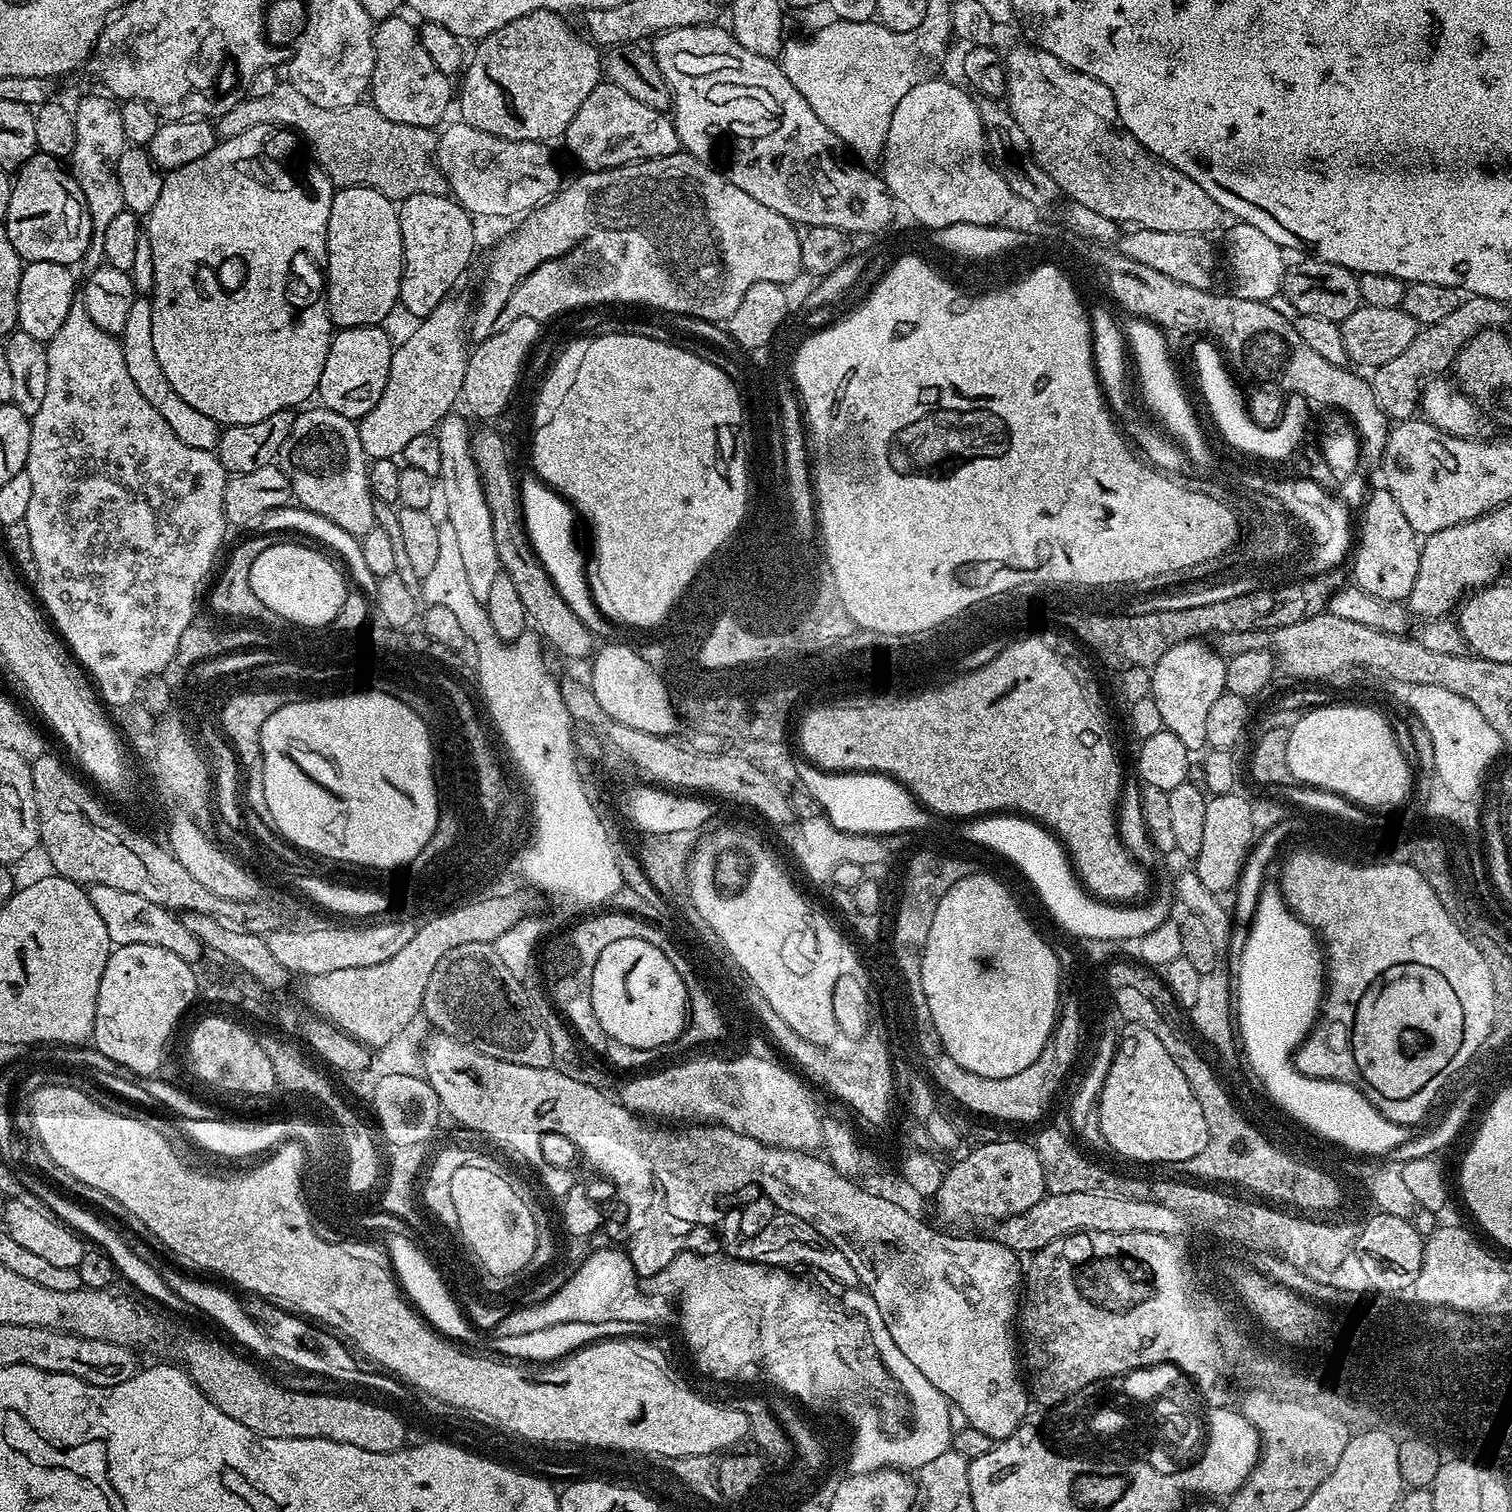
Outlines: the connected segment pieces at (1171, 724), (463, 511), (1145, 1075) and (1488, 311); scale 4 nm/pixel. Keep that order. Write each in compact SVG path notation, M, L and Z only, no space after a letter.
M1194 639L1178 642L1177 645L1170 646L1162 658L1150 669L1152 673L1151 695L1154 702L1158 702L1158 711L1162 714L1162 722L1167 732L1174 734L1174 738L1179 738L1182 746L1186 746L1189 754L1200 754L1206 748L1206 713L1210 711L1210 705L1222 693L1226 691L1226 670L1228 665L1225 657L1220 657L1214 649L1203 639Z
M449 414L437 427L436 435L441 447L441 471L438 477L440 496L446 504L447 523L454 526L461 547L462 562L465 563L466 576L470 581L474 598L487 603L491 583L501 575L500 555L497 550L497 538L494 534L493 516L486 502L484 486L472 453L470 430L467 422L457 414Z
M1129 1024L1119 1033L1116 1053L1110 1063L1109 1074L1102 1086L1098 1101L1100 1112L1100 1132L1104 1140L1117 1152L1117 1157L1147 1157L1148 1159L1180 1159L1199 1152L1204 1146L1205 1126L1200 1108L1188 1090L1190 1082L1178 1070L1178 1062L1170 1058L1170 1050L1162 1046L1162 1041L1137 1024Z
M1469 295L1467 298L1461 299L1460 305L1454 310L1454 314L1446 314L1446 318L1442 318L1442 322L1434 322L1421 327L1420 333L1414 338L1414 342L1410 342L1410 346L1406 350L1402 350L1402 354L1398 354L1398 358L1390 358L1390 362L1375 368L1370 376L1370 383L1374 390L1374 402L1378 402L1378 406L1384 411L1389 421L1399 422L1413 419L1417 415L1420 394L1426 381L1429 378L1437 377L1439 374L1447 373L1444 371L1447 368L1449 371L1456 356L1464 349L1465 342L1474 338L1474 334L1479 332L1481 328L1504 326L1508 320L1508 312L1504 308L1507 308L1505 301Z

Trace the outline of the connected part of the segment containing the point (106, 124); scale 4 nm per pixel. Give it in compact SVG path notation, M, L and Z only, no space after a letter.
M84 96L80 100L80 105L75 105L74 108L76 138L70 157L70 171L82 190L92 223L92 241L82 261L85 273L93 272L95 268L104 264L102 234L106 234L110 221L116 215L126 211L122 202L122 185L118 182L116 173L118 158L122 158L126 147L122 130L122 114L120 104L115 99L104 96Z

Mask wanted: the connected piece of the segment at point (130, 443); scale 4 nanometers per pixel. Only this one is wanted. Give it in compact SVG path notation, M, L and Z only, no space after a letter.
M77 302L70 306L70 314L66 314L66 322L62 322L62 327L58 329L58 334L54 334L54 338L50 338L46 342L46 347L48 350L46 362L50 366L50 375L46 382L46 399L42 401L42 406L38 410L38 414L34 414L30 417L32 429L30 430L30 450L28 451L26 470L30 474L32 493L30 494L30 507L26 509L26 518L24 519L25 526L30 530L30 546L34 550L34 562L36 563L34 580L35 583L40 583L40 596L38 595L38 600L42 605L43 611L50 617L55 631L62 637L65 645L70 649L73 657L82 665L85 673L94 681L99 695L103 697L108 704L113 701L126 701L129 696L132 696L132 691L133 688L136 687L137 681L139 681L145 673L156 672L156 669L160 669L161 665L164 665L164 662L172 655L172 648L164 648L164 650L162 650L162 640L168 640L168 638L162 638L162 634L164 634L164 632L176 632L176 628L170 626L170 624L166 624L166 622L176 620L176 610L184 610L184 604L195 604L192 600L192 596L194 596L194 594L202 594L205 591L206 584L204 587L204 579L206 579L208 575L211 577L214 569L217 567L216 555L219 554L220 547L224 544L224 535L230 532L230 525L226 518L226 510L224 509L224 495L226 494L230 476L229 473L224 471L220 457L216 452L194 450L194 446L186 446L186 442L182 442L182 438L178 438L178 434L174 434L174 430L170 430L170 426L166 426L166 418L162 418L162 414L158 414L158 410L154 410L154 406L150 406L150 402L146 402L146 398L142 398L142 393L138 391L138 386L134 386L134 381L130 378L130 373L126 370L126 358L122 358L122 346L120 345L119 339L117 339L113 333L102 330L102 326L95 325L94 318L90 318L90 314L82 302Z

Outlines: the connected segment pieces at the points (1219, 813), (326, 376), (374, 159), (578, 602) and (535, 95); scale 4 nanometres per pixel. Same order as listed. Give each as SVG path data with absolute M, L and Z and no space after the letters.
M1233 790L1225 796L1212 796L1206 806L1206 822L1202 829L1202 850L1194 857L1197 878L1214 894L1231 893L1239 882L1239 874L1258 836L1251 806L1253 801Z
M380 326L370 328L341 328L335 333L330 342L330 350L326 354L326 366L322 366L322 378L318 389L318 400L323 407L332 412L342 414L346 418L359 421L382 398L382 390L386 390L386 378L390 374L390 358L394 340L384 333Z
M282 82L270 94L249 95L238 102L238 106L226 110L226 114L215 121L214 127L221 137L227 138L267 124L279 124L299 133L316 163L333 185L340 188L376 188L393 202L402 202L410 198L410 194L425 192L443 196L448 192L448 180L436 162L437 133L431 128L390 122L390 118L378 114L371 102L339 110L314 106L314 102L294 90L292 84Z
M532 474L525 478L524 484L522 480L518 491L522 501L524 526L529 540L532 541L532 549L536 551L542 566L550 574L554 586L558 586L558 594L562 594L566 606L570 606L570 610L578 614L581 622L586 622L593 636L603 638L603 636L610 635L612 628L614 629L613 621L600 611L597 597L588 589L590 576L589 573L588 576L584 573L584 556L580 553L579 546L576 545L577 517L568 501Z
M538 10L526 14L522 18L514 18L514 22L510 22L506 26L502 26L498 30L494 30L489 36L485 36L483 40L475 45L476 53L471 53L470 59L466 64L466 71L463 73L464 89L458 92L458 108L460 104L459 119L463 123L474 126L483 132L494 134L498 138L506 138L507 140L539 140L541 142L559 141L563 137L565 130L570 126L570 122L574 122L574 114L578 114L578 108L582 106L582 102L586 102L586 98L590 98L590 94L602 82L602 52L597 45L591 40L585 38L579 31L575 32L570 25L567 24L565 17L559 12L547 12L546 10Z

